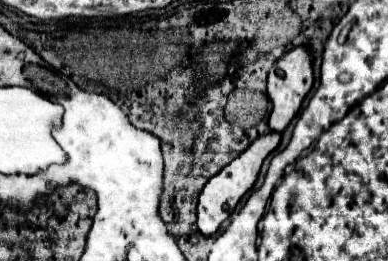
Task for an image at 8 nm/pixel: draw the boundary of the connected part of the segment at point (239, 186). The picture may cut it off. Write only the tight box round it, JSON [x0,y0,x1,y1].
[198,132,282,236]

